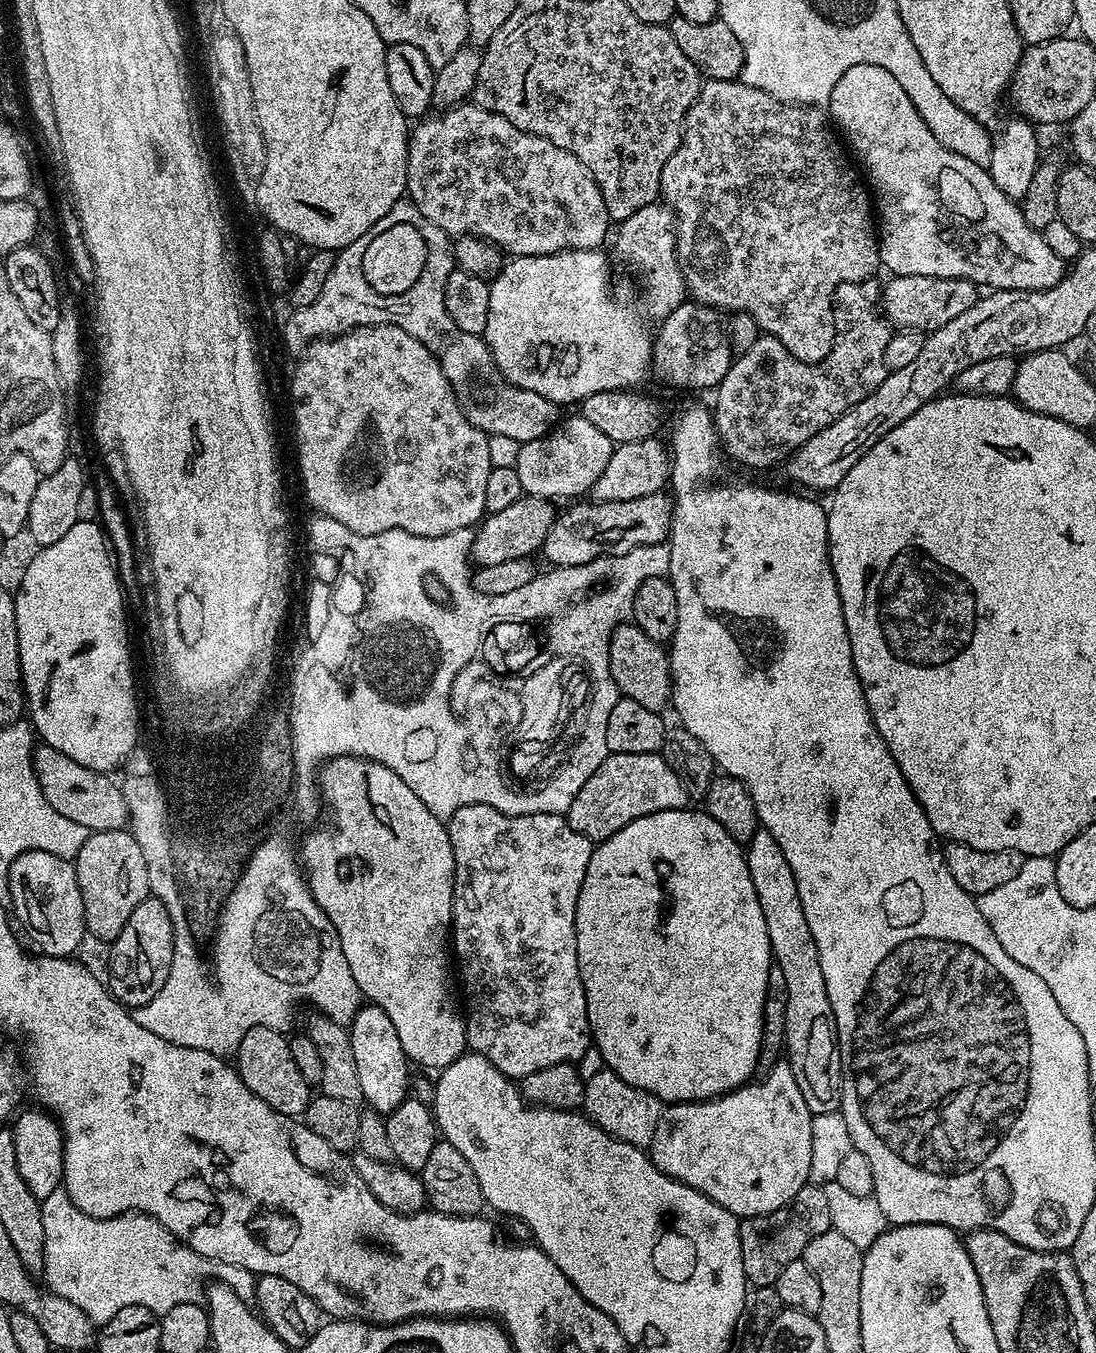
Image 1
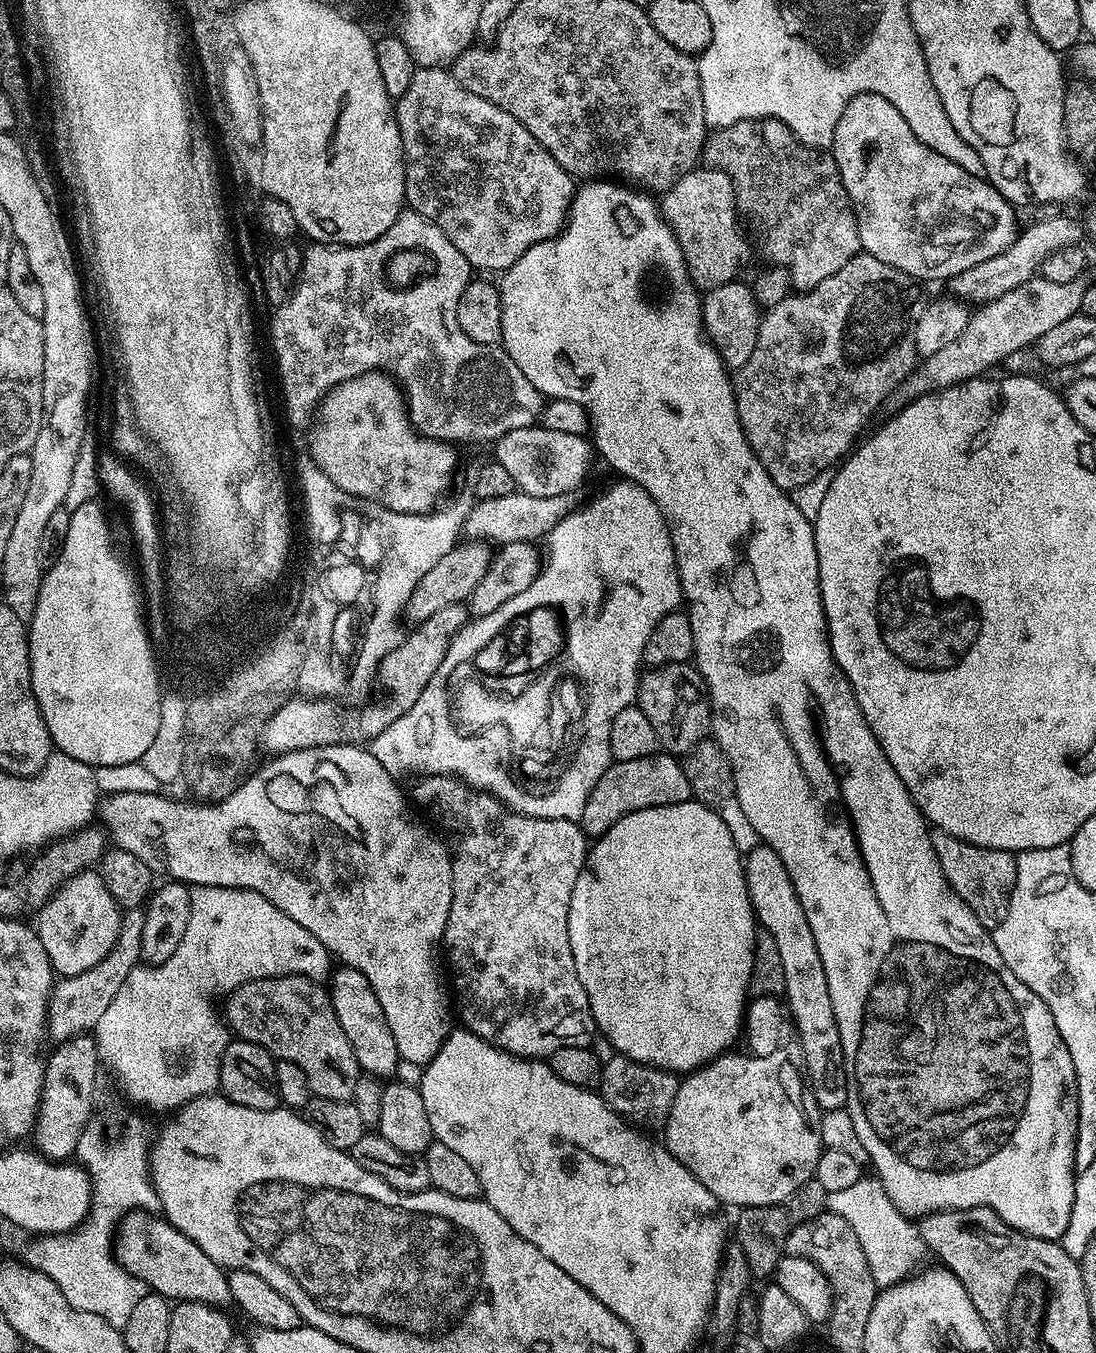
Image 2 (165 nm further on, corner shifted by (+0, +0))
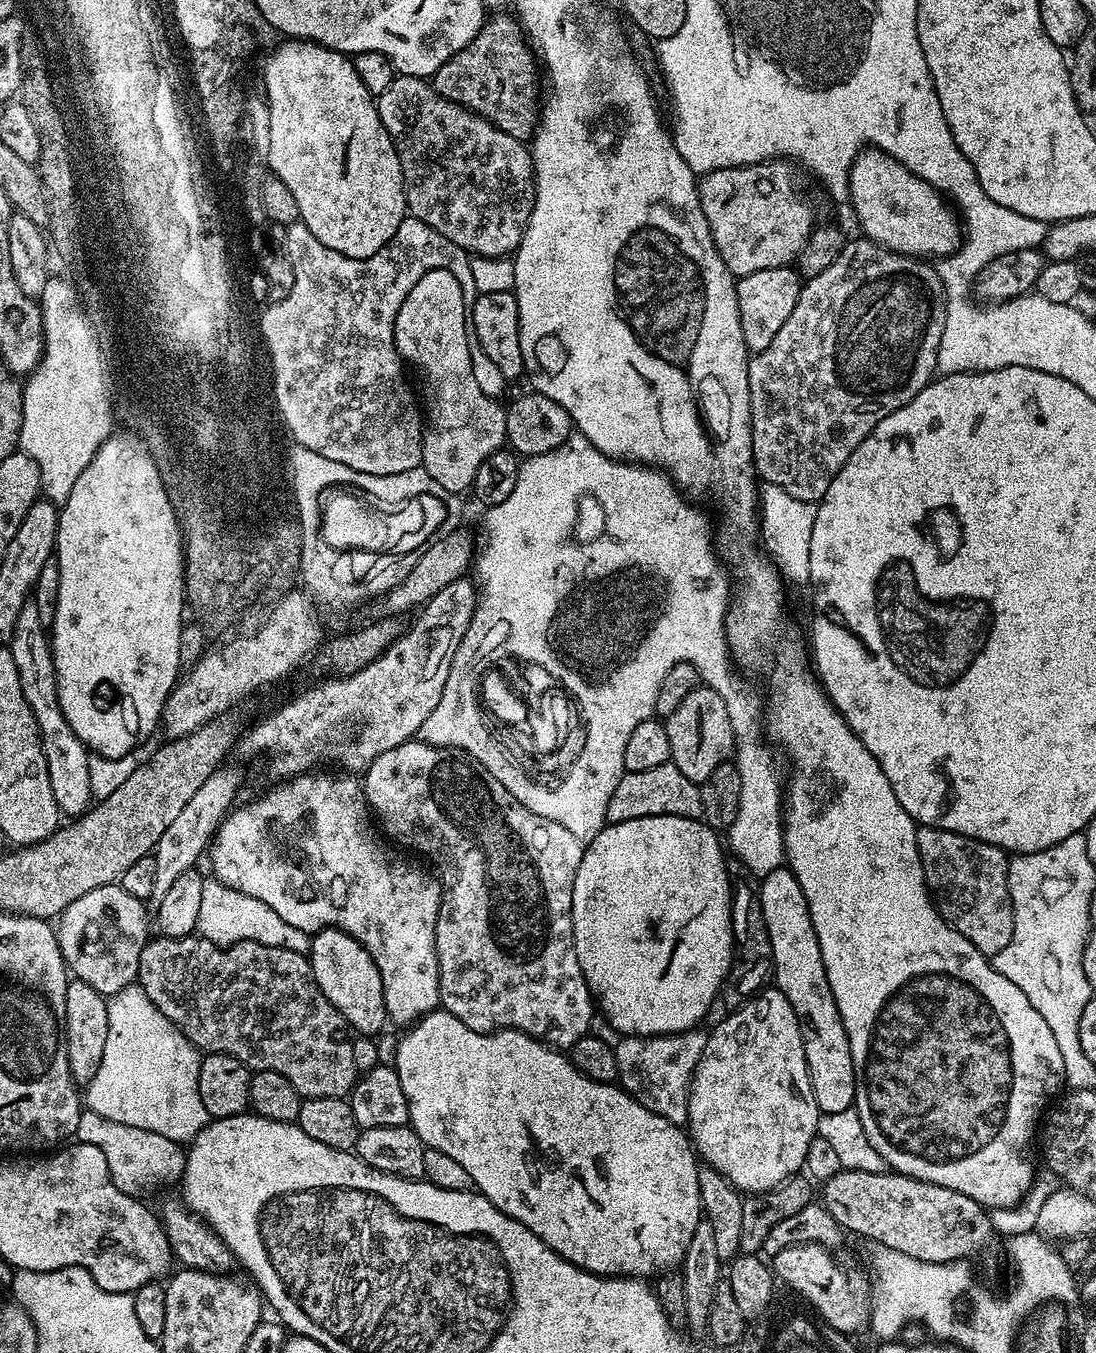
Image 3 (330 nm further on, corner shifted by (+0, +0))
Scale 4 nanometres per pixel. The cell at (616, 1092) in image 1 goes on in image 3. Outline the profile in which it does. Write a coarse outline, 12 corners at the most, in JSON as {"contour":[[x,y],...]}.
{"contour":[[708,1032],[626,1036],[618,1084],[684,1126]]}

